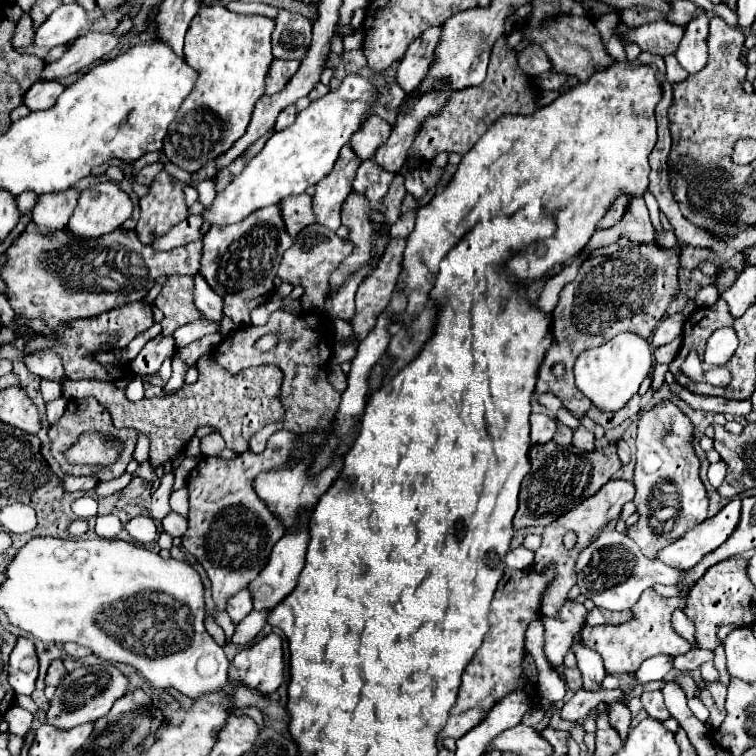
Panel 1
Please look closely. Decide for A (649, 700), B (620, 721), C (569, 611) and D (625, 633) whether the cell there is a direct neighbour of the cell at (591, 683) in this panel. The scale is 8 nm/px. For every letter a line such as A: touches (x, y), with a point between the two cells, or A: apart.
A: apart
B: apart
C: touches (574, 641)
D: touches (595, 651)

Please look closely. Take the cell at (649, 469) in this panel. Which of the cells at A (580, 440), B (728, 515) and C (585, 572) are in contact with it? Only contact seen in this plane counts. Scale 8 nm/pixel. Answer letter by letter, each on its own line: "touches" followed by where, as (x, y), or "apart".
A: apart
B: touches (681, 536)
C: touches (638, 547)

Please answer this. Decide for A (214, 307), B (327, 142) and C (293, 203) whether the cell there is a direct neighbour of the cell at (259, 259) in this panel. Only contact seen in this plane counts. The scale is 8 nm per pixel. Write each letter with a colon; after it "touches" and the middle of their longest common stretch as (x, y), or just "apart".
A: touches (213, 290)
B: touches (245, 216)
C: touches (284, 223)

